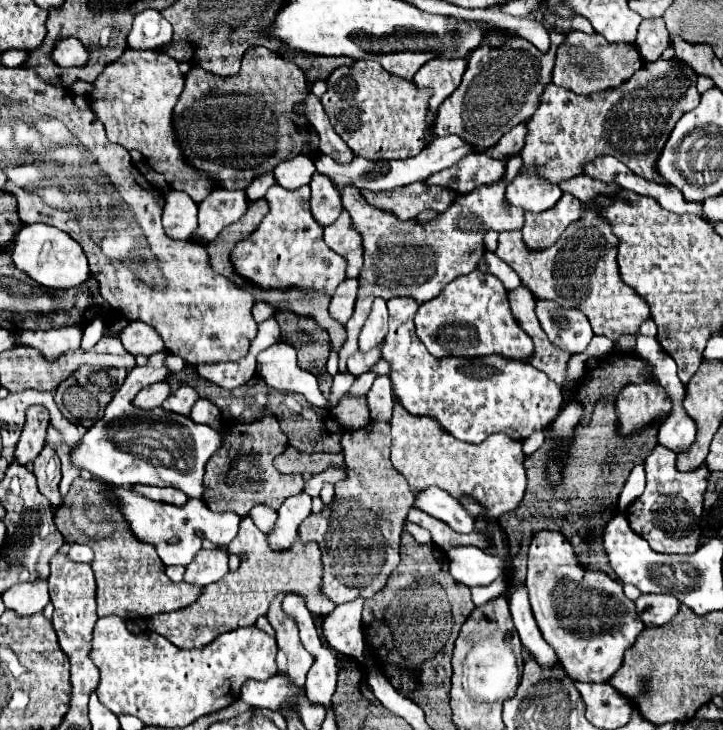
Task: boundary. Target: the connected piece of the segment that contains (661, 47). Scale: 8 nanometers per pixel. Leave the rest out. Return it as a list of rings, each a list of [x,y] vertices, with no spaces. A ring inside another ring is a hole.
[[[661,17],[659,19],[643,19],[637,39],[635,39],[635,47],[639,49],[641,57],[647,63],[657,61],[663,55],[663,51],[669,47],[669,43],[671,43],[669,33],[667,33],[665,21]]]

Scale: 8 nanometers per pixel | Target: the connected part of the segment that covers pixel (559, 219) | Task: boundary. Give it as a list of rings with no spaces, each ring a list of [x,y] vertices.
[[[565,193],[555,207],[541,213],[527,213],[523,227],[527,247],[533,251],[551,247],[559,239],[559,235],[569,227],[569,223],[579,219],[581,207],[583,207],[581,201]]]

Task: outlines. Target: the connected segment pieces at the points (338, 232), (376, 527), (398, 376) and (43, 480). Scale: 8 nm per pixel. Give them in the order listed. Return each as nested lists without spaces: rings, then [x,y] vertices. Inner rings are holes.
[[[343,209],[339,219],[331,227],[325,229],[323,241],[331,251],[339,253],[347,261],[345,275],[347,277],[357,277],[359,269],[361,269],[361,263],[363,263],[363,249],[361,249],[359,235],[353,233],[353,229],[349,227],[349,221],[351,219],[347,217],[347,211]]]
[[[369,423],[357,431],[345,431],[341,437],[341,447],[345,453],[347,475],[335,485],[335,501],[325,505],[319,513],[311,513],[299,527],[303,543],[315,541],[321,549],[321,593],[335,605],[353,601],[357,597],[369,599],[385,587],[385,581],[399,565],[399,537],[403,533],[403,517],[413,507],[415,495],[411,493],[407,479],[391,465],[389,447],[389,423]]]
[[[395,297],[387,301],[389,309],[389,333],[381,345],[381,359],[389,363],[389,379],[393,385],[393,393],[399,405],[417,417],[431,417],[439,423],[439,427],[453,437],[467,443],[481,443],[485,437],[493,433],[505,433],[511,439],[523,441],[535,431],[543,431],[559,413],[559,405],[563,403],[563,391],[555,385],[547,375],[539,369],[531,367],[525,361],[513,361],[501,355],[487,355],[475,359],[445,357],[435,359],[427,353],[425,345],[415,335],[413,317],[419,305],[405,297]]]
[[[45,445],[43,453],[33,463],[33,475],[37,479],[39,491],[51,501],[51,505],[57,509],[63,505],[63,497],[59,493],[59,481],[61,481],[61,465],[59,457],[53,447]]]

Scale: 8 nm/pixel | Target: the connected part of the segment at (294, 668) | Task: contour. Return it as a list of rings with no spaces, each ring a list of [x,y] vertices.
[[[279,595],[275,601],[271,601],[269,613],[267,613],[267,619],[275,629],[275,639],[279,645],[277,671],[287,673],[291,677],[291,681],[295,681],[295,685],[303,685],[305,675],[307,675],[309,667],[313,665],[313,657],[305,651],[305,647],[299,641],[299,631],[297,631],[295,619],[291,619],[283,613],[283,607],[281,607],[283,597],[285,595]]]

